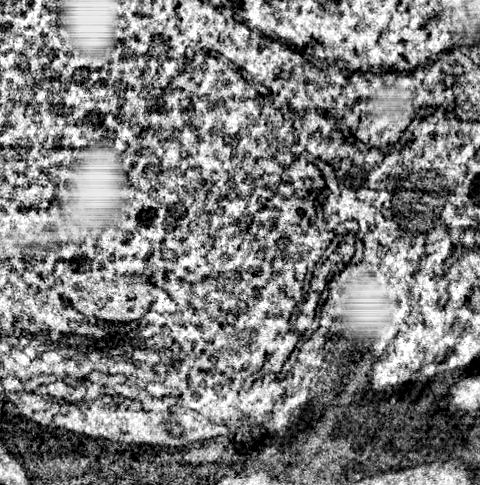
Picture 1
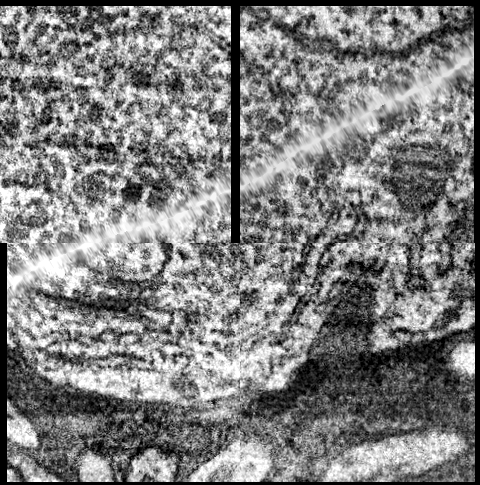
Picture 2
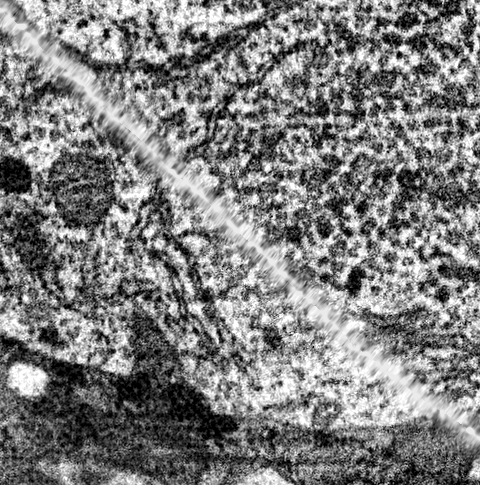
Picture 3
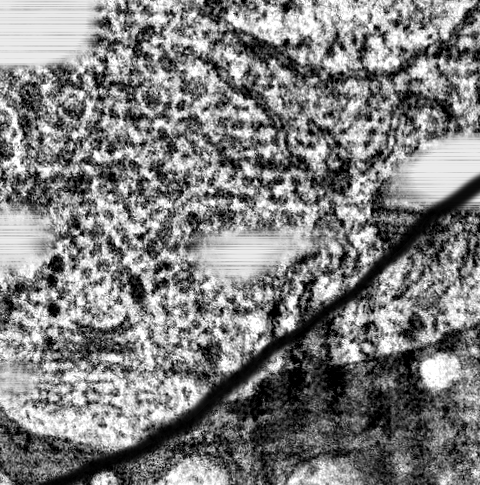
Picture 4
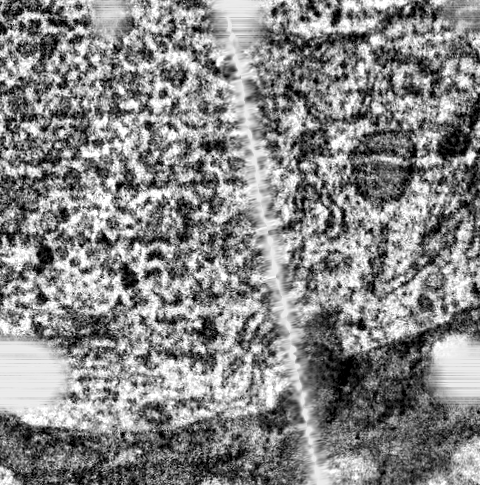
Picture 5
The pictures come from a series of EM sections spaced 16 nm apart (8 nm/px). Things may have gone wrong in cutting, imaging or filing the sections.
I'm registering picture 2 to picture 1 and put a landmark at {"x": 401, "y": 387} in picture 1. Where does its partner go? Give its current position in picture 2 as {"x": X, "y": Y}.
{"x": 401, "y": 350}

